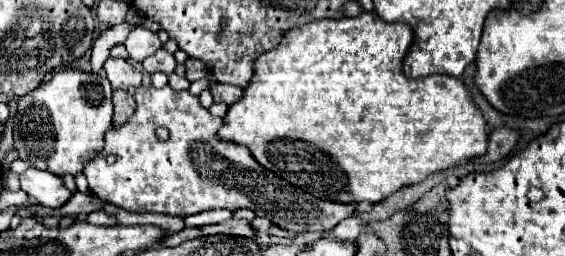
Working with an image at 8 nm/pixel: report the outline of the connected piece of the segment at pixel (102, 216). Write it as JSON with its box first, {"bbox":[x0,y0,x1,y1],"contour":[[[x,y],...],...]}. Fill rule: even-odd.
{"bbox":[88,209,118,227],"contour":[[[104,209],[92,211],[92,213],[88,215],[88,223],[92,223],[92,225],[104,225],[104,227],[110,227],[110,225],[118,225],[116,217],[108,215]]]}

